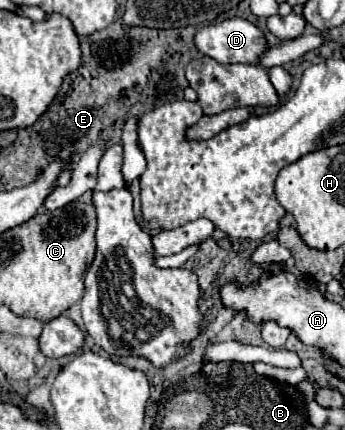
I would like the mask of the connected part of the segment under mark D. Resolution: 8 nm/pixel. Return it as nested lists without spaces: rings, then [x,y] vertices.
[[[228,18],[224,22],[198,30],[196,48],[220,64],[252,64],[258,66],[258,54],[268,42],[258,26],[244,18]]]

